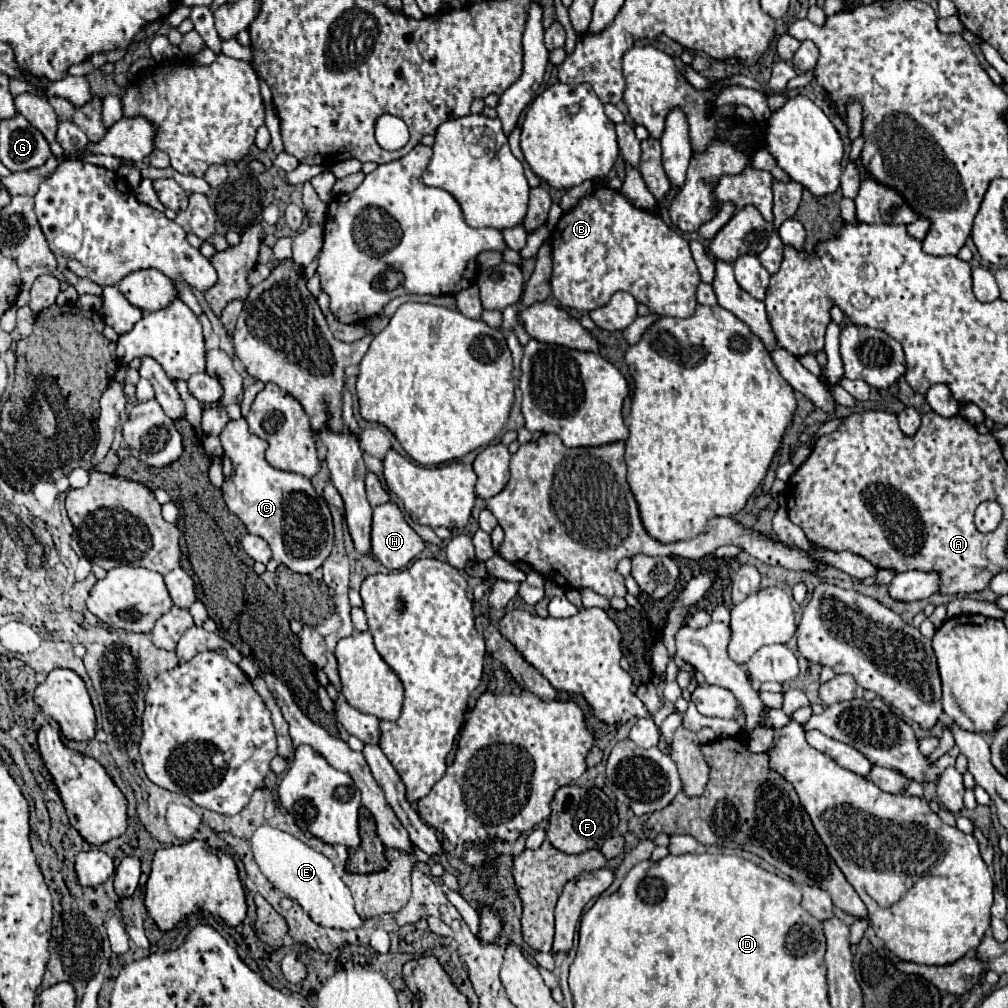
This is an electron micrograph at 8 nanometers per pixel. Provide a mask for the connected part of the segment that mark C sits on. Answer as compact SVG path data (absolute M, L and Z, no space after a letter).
M243 418L229 420L229 424L221 432L221 444L233 464L231 476L225 478L225 482L221 486L229 512L233 512L237 518L241 518L251 534L261 536L271 546L273 558L279 564L285 564L287 568L291 568L293 572L299 572L299 574L315 572L325 562L325 558L329 556L331 546L333 546L333 522L331 522L331 512L329 512L325 498L315 492L309 478L293 474L293 472L281 472L281 470L275 470L273 466L269 466L265 460L265 448L267 448L265 440L253 436Z

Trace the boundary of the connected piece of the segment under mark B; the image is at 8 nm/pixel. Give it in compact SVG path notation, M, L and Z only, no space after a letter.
M607 178L595 180L595 186L585 194L575 208L565 212L551 232L553 248L553 274L551 292L565 310L587 314L595 308L605 306L617 290L631 292L639 304L645 304L653 314L659 316L691 316L695 310L695 286L701 276L691 258L689 242L669 228L657 214L635 208L619 190L609 188Z

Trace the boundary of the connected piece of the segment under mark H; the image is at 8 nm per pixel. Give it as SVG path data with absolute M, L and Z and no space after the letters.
M395 502L373 508L371 544L375 558L389 570L403 570L425 548Z

